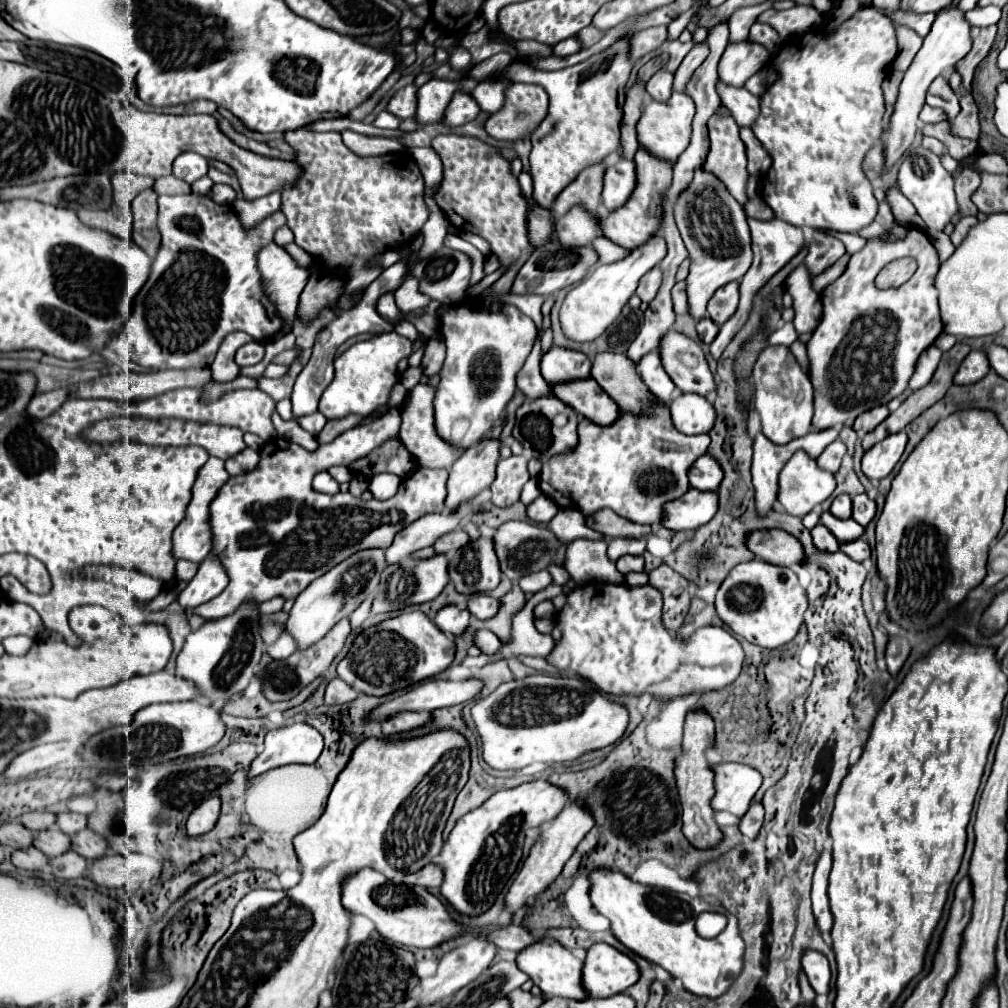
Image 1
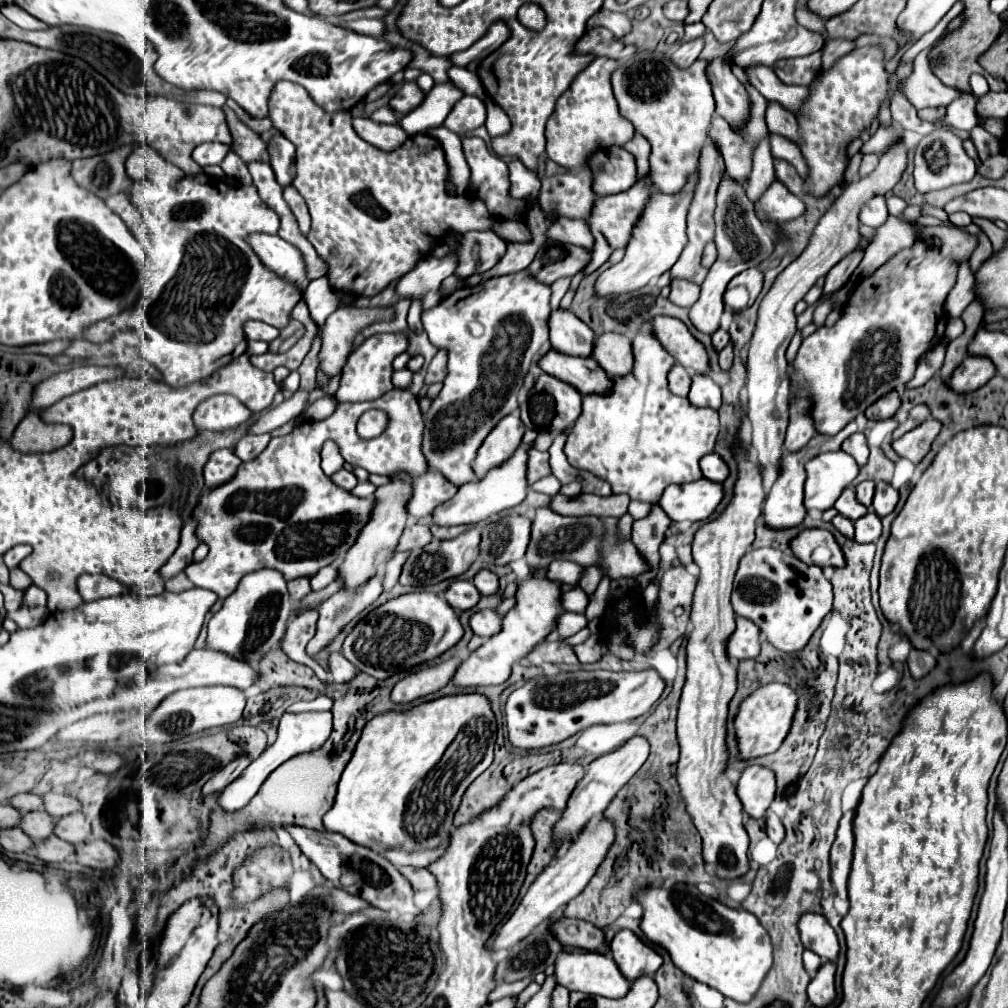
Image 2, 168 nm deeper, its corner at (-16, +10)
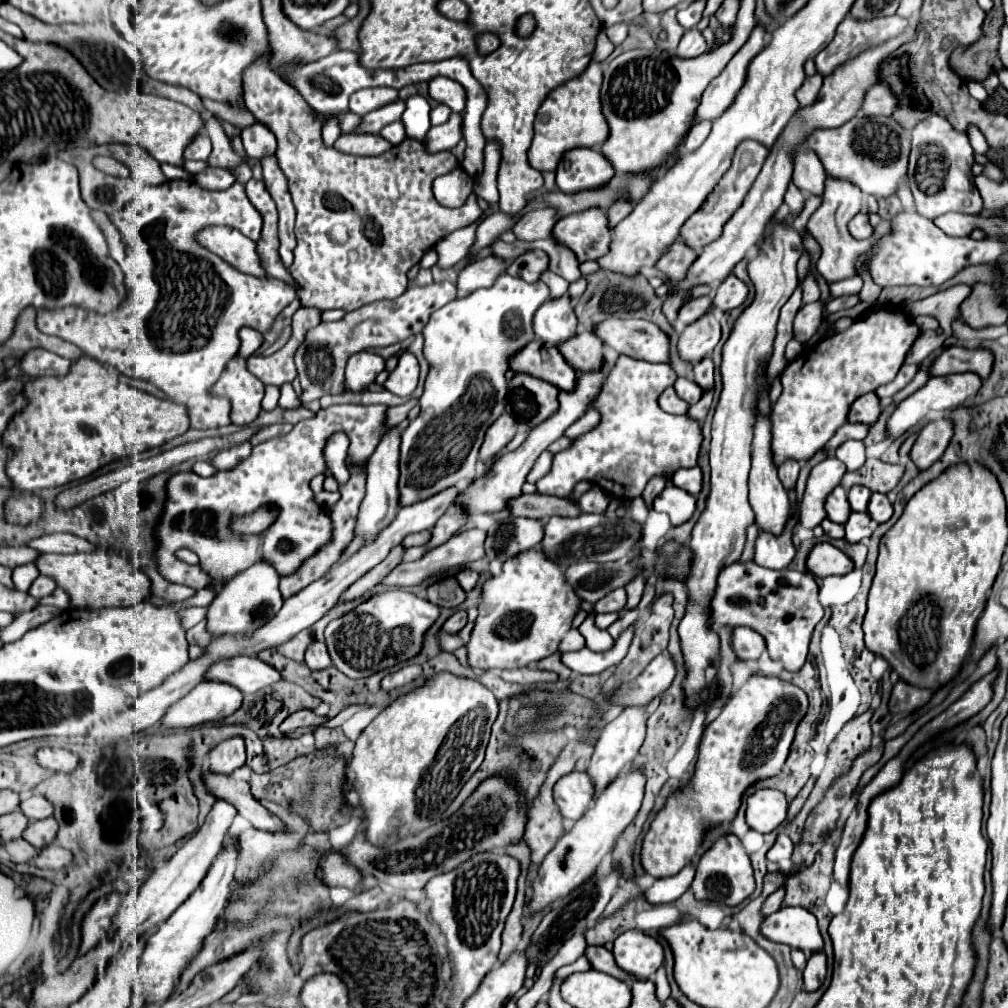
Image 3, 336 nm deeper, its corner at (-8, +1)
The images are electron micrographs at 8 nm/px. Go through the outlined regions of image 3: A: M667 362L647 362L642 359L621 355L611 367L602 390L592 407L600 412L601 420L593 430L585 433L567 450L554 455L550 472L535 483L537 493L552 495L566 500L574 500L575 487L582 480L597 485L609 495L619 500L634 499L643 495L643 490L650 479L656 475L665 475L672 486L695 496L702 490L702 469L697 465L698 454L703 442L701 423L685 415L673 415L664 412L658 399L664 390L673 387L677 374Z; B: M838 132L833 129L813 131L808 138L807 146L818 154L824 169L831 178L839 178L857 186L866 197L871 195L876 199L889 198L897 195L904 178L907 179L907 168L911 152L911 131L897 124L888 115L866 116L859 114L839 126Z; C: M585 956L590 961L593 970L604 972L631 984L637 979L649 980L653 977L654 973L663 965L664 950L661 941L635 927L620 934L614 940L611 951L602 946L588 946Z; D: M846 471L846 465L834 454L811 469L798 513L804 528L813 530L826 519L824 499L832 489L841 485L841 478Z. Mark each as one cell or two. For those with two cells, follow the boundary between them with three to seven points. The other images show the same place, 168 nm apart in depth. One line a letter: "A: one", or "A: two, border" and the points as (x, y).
A: two, border (696, 465), (676, 469), (671, 474), (669, 480)
B: one
C: two, border (612, 951), (615, 961), (636, 979)
D: one

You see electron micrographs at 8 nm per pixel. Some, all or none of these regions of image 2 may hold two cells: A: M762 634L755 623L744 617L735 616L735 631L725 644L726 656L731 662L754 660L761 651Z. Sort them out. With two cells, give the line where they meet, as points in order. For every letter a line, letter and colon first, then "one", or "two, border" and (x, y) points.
A: one

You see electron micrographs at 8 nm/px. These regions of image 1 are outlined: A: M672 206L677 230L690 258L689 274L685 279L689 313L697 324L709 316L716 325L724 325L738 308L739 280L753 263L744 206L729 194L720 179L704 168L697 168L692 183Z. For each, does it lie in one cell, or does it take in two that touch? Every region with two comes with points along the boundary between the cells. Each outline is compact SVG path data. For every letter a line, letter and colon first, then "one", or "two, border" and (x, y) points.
A: two, border (738, 281), (731, 280), (723, 284), (711, 296), (706, 305), (707, 315)

